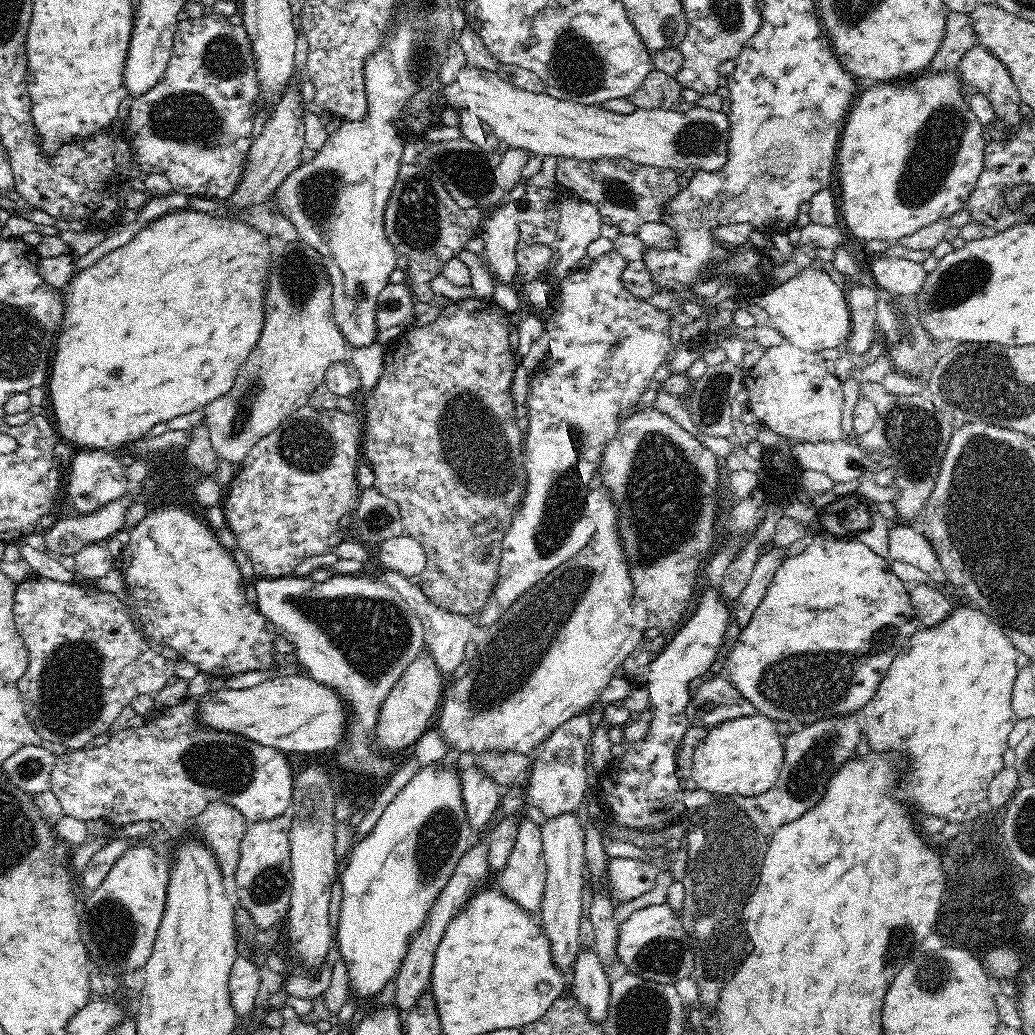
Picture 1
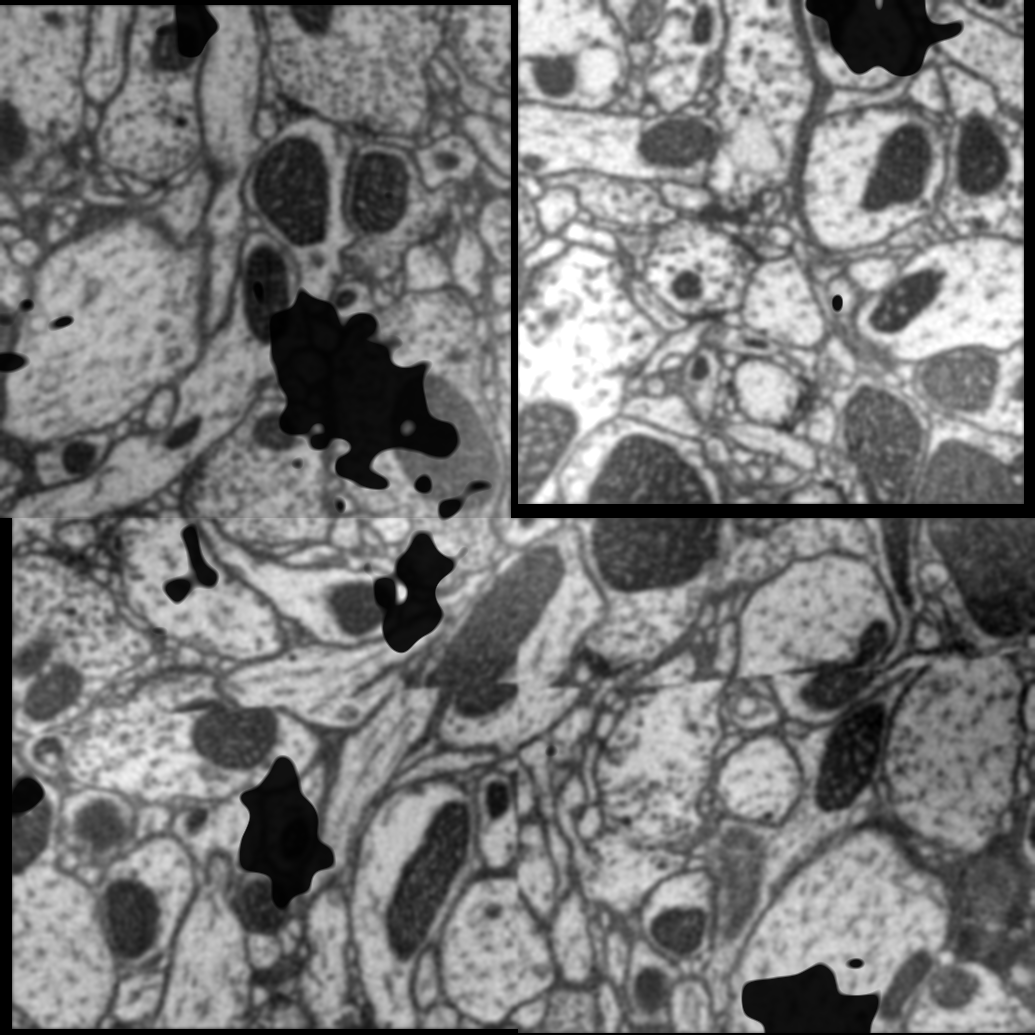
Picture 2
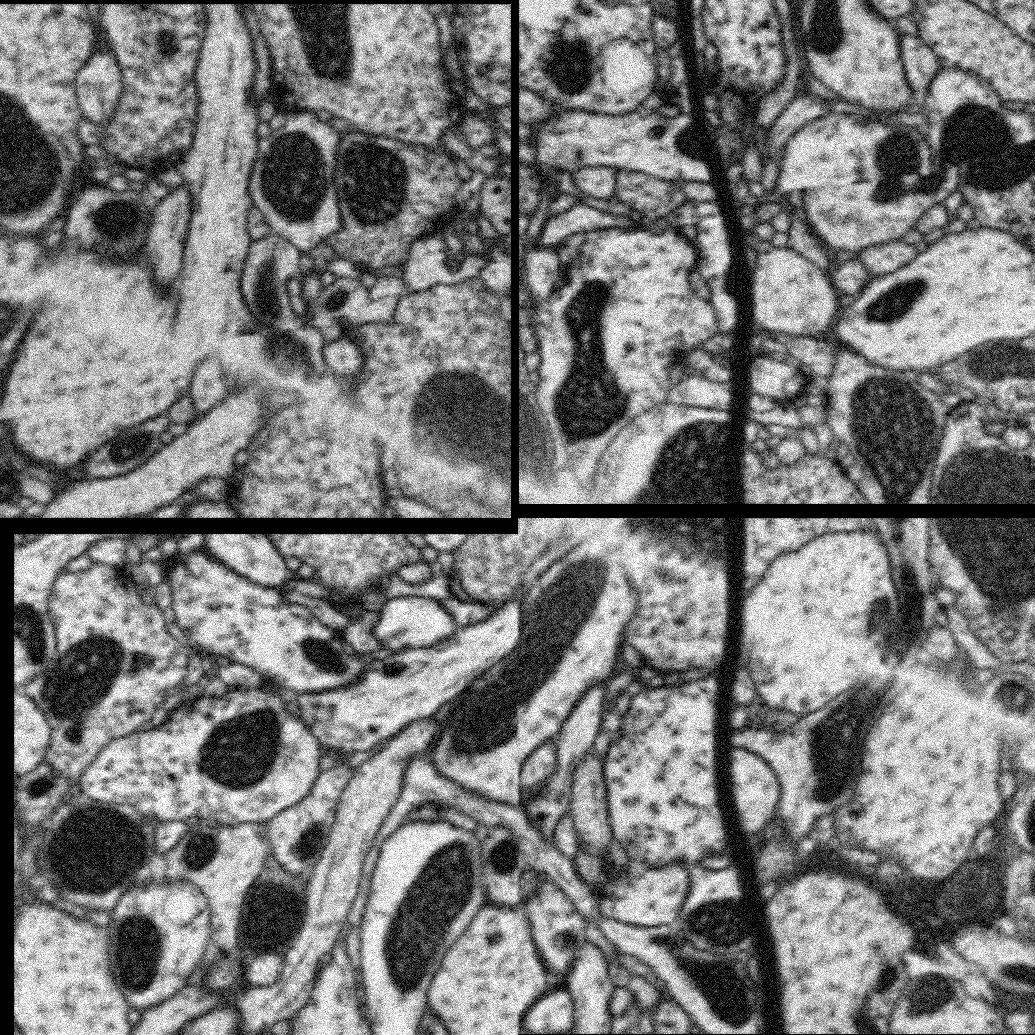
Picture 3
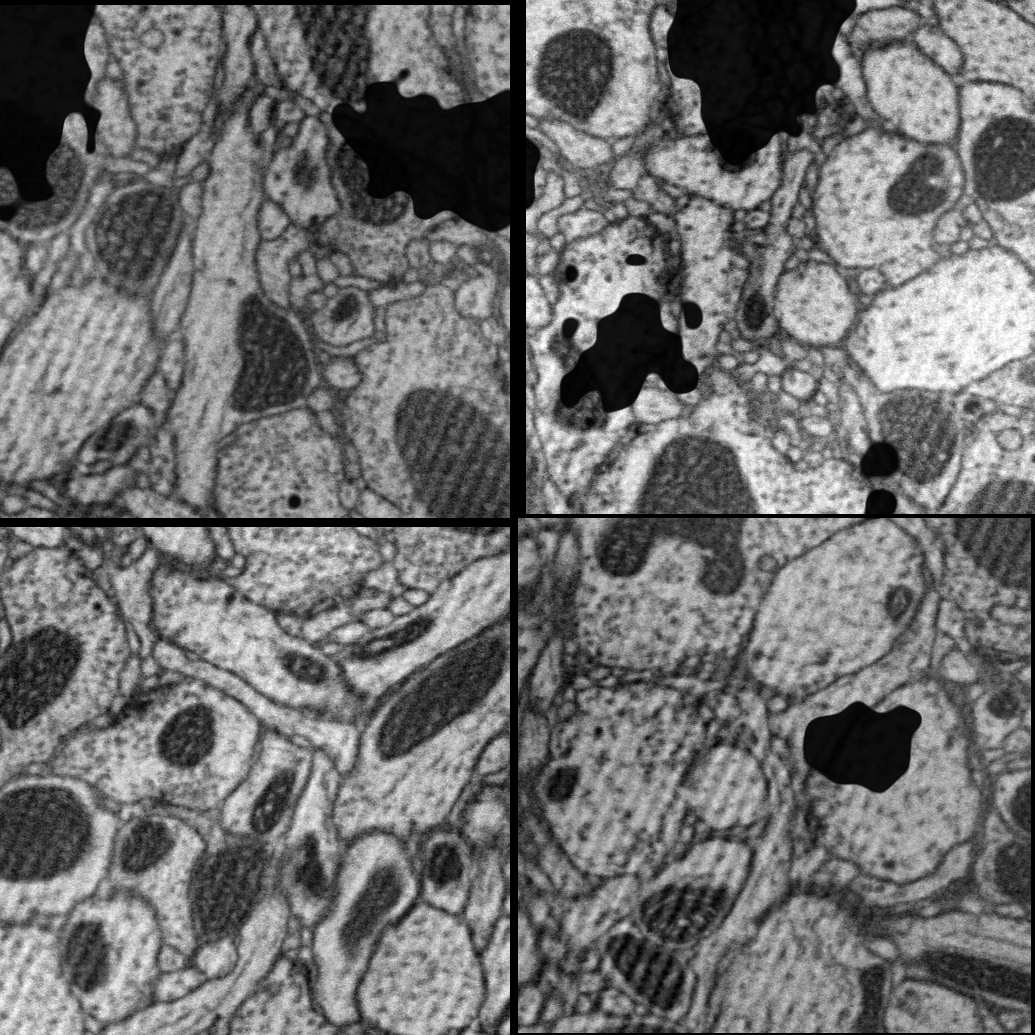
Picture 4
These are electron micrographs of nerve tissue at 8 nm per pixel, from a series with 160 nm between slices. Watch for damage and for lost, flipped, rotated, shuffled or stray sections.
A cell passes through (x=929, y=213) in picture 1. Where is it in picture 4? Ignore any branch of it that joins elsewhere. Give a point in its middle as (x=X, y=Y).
(x=879, y=195)

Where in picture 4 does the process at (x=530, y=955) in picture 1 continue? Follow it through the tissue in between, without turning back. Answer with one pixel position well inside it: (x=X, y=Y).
(x=425, y=981)

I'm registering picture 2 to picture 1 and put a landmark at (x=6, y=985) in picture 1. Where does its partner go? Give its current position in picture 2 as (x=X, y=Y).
(x=30, y=960)

